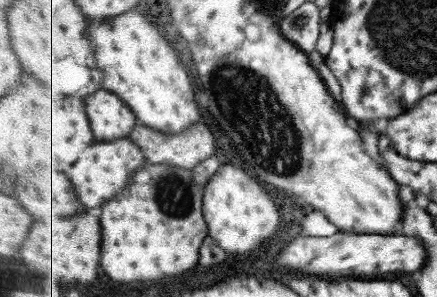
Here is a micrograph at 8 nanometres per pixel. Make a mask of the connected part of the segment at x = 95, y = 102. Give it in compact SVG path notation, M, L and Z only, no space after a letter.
M104 89L89 94L87 108L98 142L113 142L130 137L139 121L129 104L117 94Z

